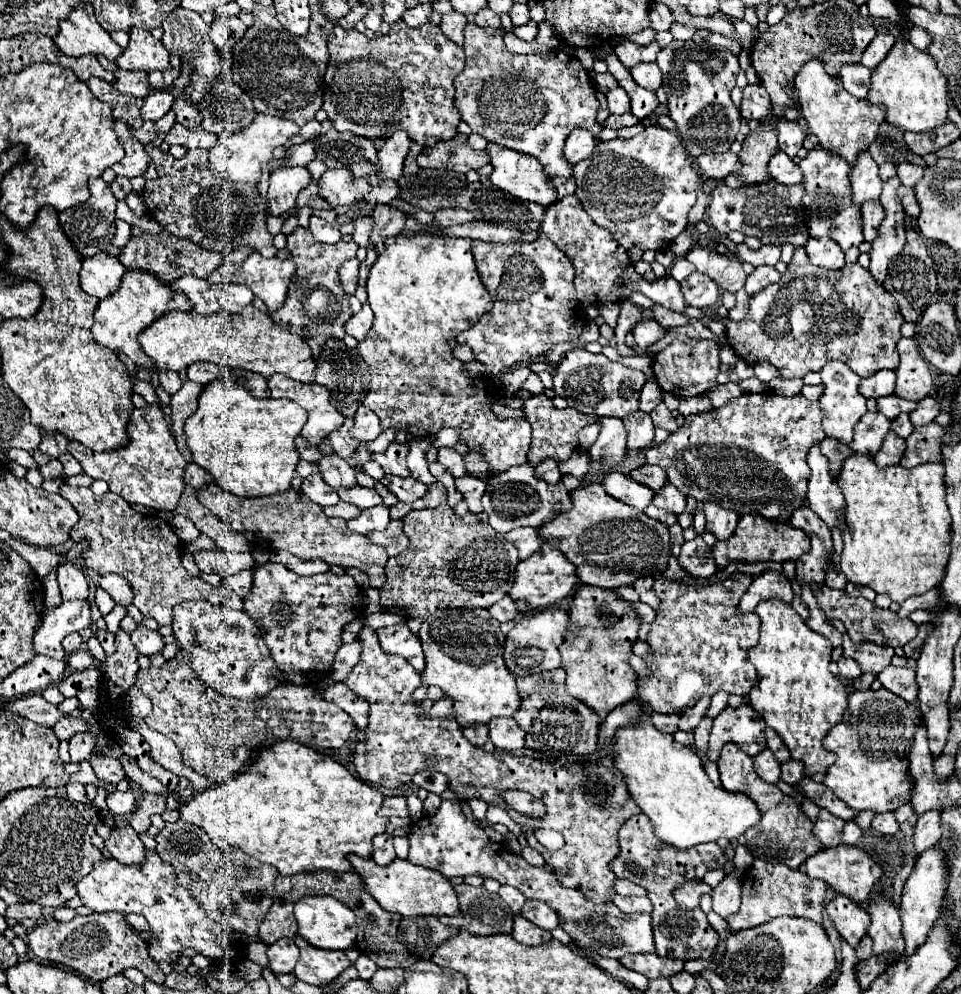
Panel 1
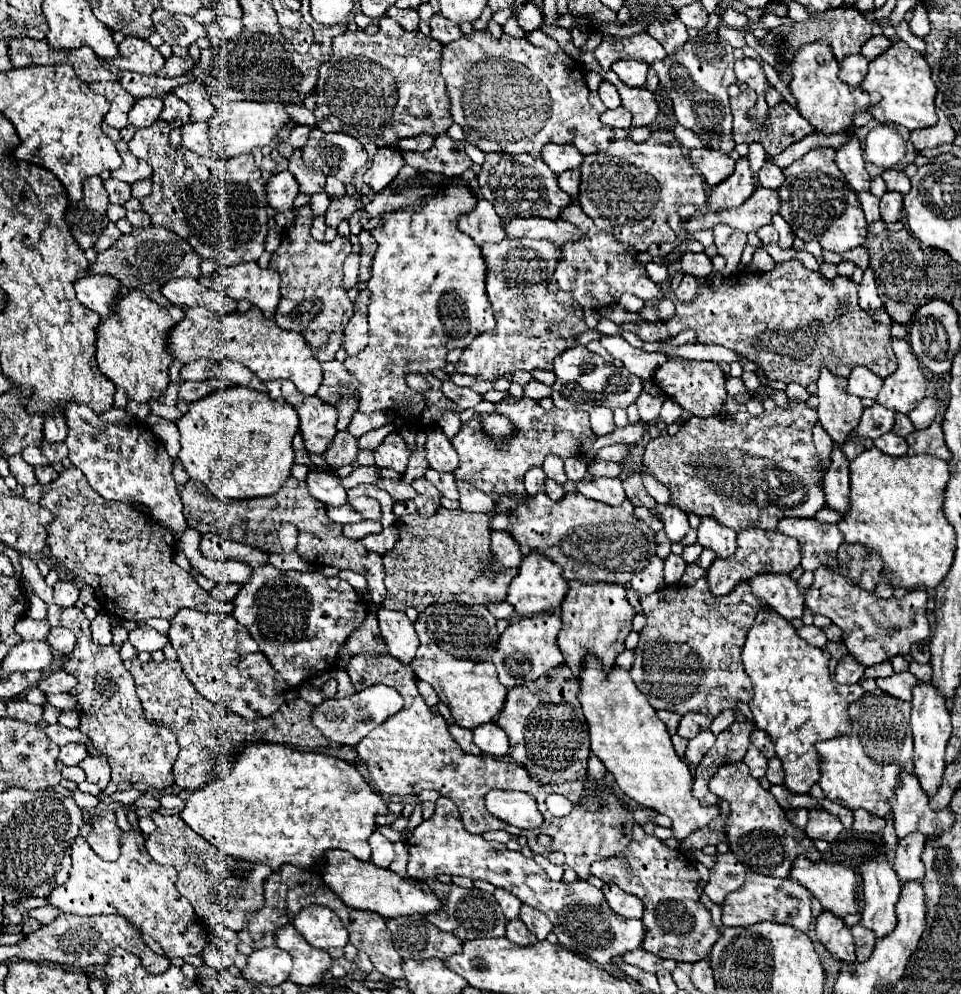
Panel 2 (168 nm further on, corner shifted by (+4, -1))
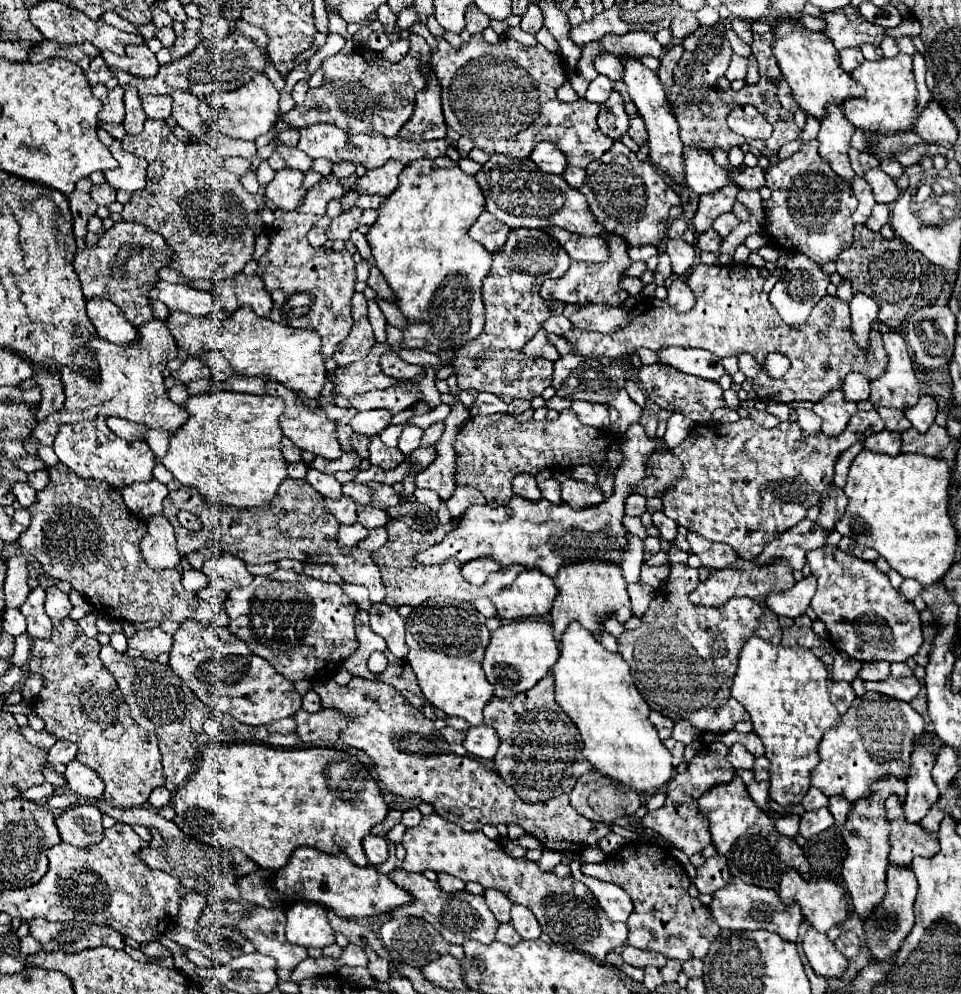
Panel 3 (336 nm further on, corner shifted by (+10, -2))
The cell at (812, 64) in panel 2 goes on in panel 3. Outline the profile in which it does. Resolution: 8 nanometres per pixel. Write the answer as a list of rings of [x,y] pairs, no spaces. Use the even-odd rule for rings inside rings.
[[[776,17],[772,49],[774,49],[774,57],[778,59],[778,65],[782,69],[782,75],[788,81],[800,109],[816,119],[822,119],[826,115],[828,103],[840,105],[844,99],[864,95],[864,89],[860,87],[860,83],[856,83],[852,79],[852,75],[840,67],[838,51],[832,45],[832,41],[824,33],[806,29],[800,23],[800,19]]]

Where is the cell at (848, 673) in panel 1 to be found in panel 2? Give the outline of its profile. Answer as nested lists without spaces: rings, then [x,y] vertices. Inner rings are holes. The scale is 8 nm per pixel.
[[[844,656],[842,660],[838,660],[834,676],[840,684],[856,684],[856,682],[860,682],[864,670],[866,670],[866,666],[862,666],[860,662],[854,662],[854,658],[850,658],[850,656]]]

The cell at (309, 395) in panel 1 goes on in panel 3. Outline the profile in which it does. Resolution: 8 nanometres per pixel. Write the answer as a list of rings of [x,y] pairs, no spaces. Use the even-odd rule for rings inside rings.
[[[304,405],[288,407],[280,415],[282,433],[302,451],[322,455],[326,459],[338,459],[342,455],[336,439],[336,423],[326,417],[322,409],[308,409]]]

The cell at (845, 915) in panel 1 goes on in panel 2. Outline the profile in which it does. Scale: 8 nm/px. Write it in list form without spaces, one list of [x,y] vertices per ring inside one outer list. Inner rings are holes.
[[[824,910],[816,920],[816,934],[822,944],[832,952],[834,958],[842,962],[856,960],[856,944],[850,934],[850,928],[844,924],[842,918]]]

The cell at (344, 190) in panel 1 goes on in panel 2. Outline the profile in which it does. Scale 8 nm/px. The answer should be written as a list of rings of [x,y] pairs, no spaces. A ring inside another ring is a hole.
[[[348,194],[338,196],[338,198],[330,198],[330,206],[328,206],[326,214],[324,214],[326,224],[336,228],[344,218],[350,218],[352,212],[356,212],[356,210],[358,210],[358,202]]]

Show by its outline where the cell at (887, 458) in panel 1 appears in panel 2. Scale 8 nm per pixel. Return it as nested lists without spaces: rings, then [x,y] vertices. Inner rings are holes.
[[[892,432],[882,434],[882,438],[876,438],[876,440],[874,440],[874,446],[876,446],[880,452],[888,454],[888,456],[904,456],[906,450],[908,450],[906,440],[900,438],[900,436],[896,436],[896,434],[892,434]]]

